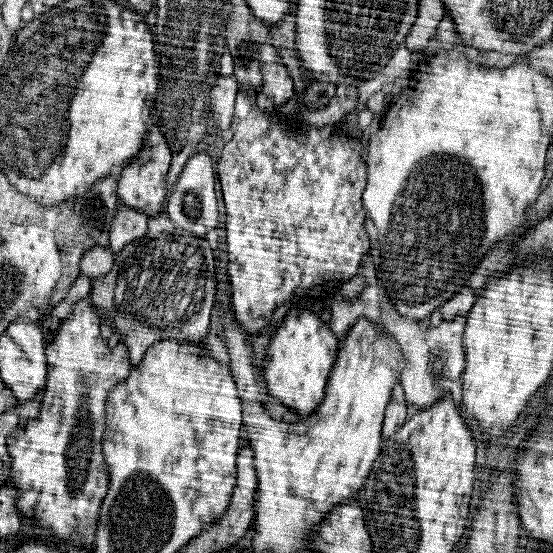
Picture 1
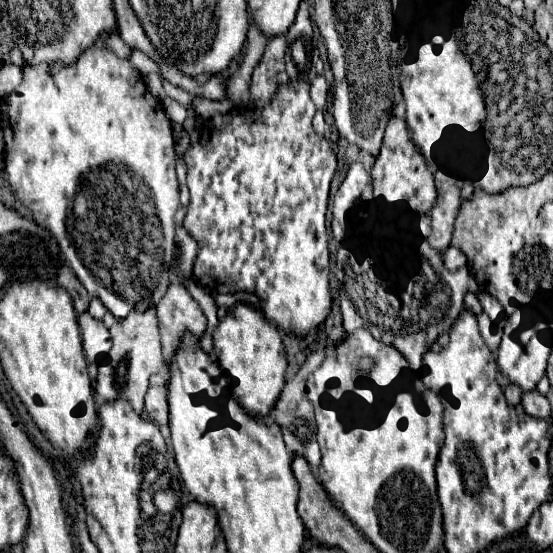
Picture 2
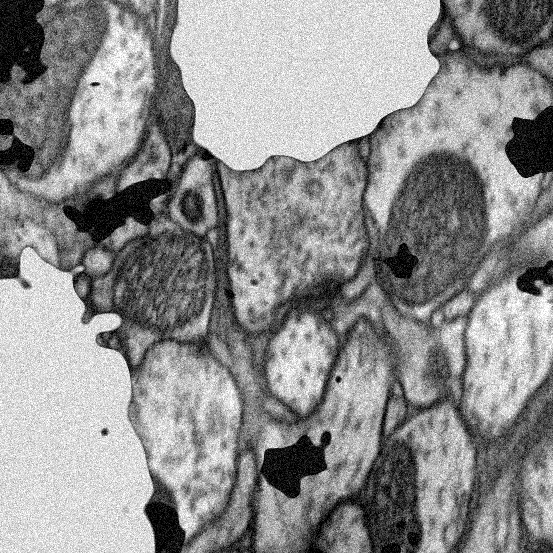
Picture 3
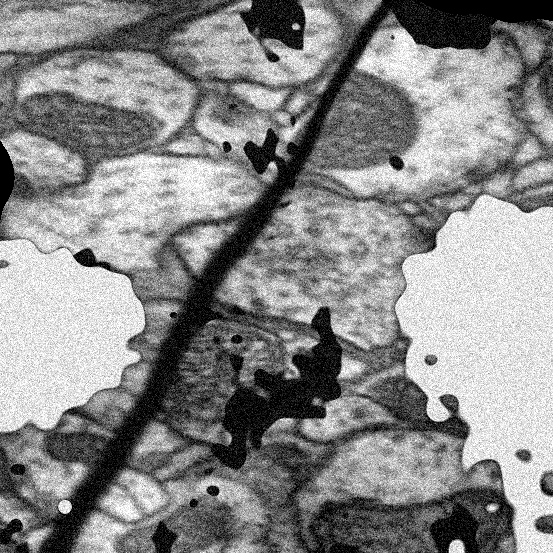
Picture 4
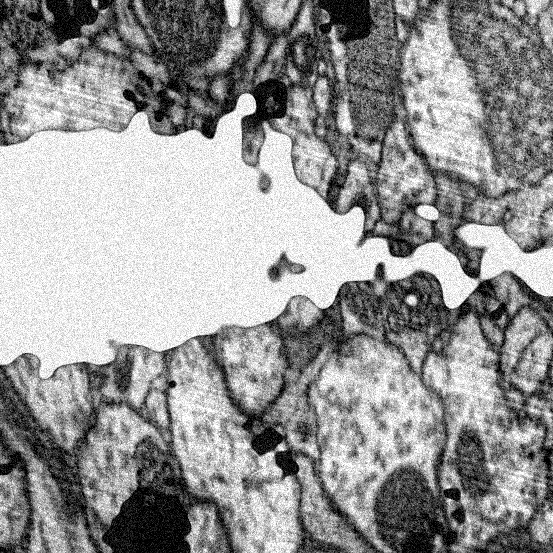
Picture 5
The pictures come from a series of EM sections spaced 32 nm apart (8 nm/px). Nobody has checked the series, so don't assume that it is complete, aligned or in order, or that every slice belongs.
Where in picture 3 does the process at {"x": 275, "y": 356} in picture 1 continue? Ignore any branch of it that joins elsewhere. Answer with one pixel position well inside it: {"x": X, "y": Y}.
{"x": 300, "y": 354}

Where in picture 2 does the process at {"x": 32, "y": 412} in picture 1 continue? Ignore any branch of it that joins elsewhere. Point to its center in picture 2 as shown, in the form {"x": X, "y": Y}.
{"x": 513, "y": 394}

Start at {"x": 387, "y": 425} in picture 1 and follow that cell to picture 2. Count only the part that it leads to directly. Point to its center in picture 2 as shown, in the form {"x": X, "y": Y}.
{"x": 156, "y": 401}

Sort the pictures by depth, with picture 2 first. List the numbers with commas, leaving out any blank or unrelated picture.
2, 5, 4, 3, 1

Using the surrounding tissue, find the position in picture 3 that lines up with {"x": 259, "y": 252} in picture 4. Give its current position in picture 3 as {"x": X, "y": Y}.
{"x": 287, "y": 271}

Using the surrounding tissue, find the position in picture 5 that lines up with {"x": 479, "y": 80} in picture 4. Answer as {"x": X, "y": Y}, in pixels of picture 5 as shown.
{"x": 48, "y": 104}

